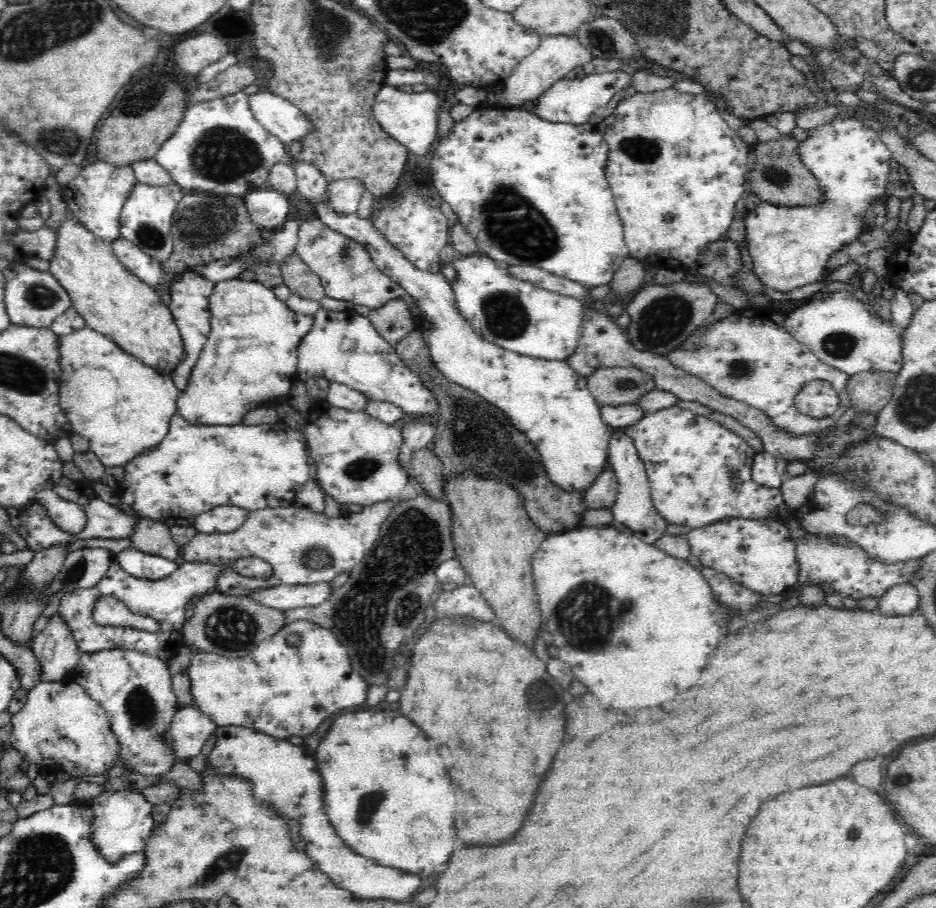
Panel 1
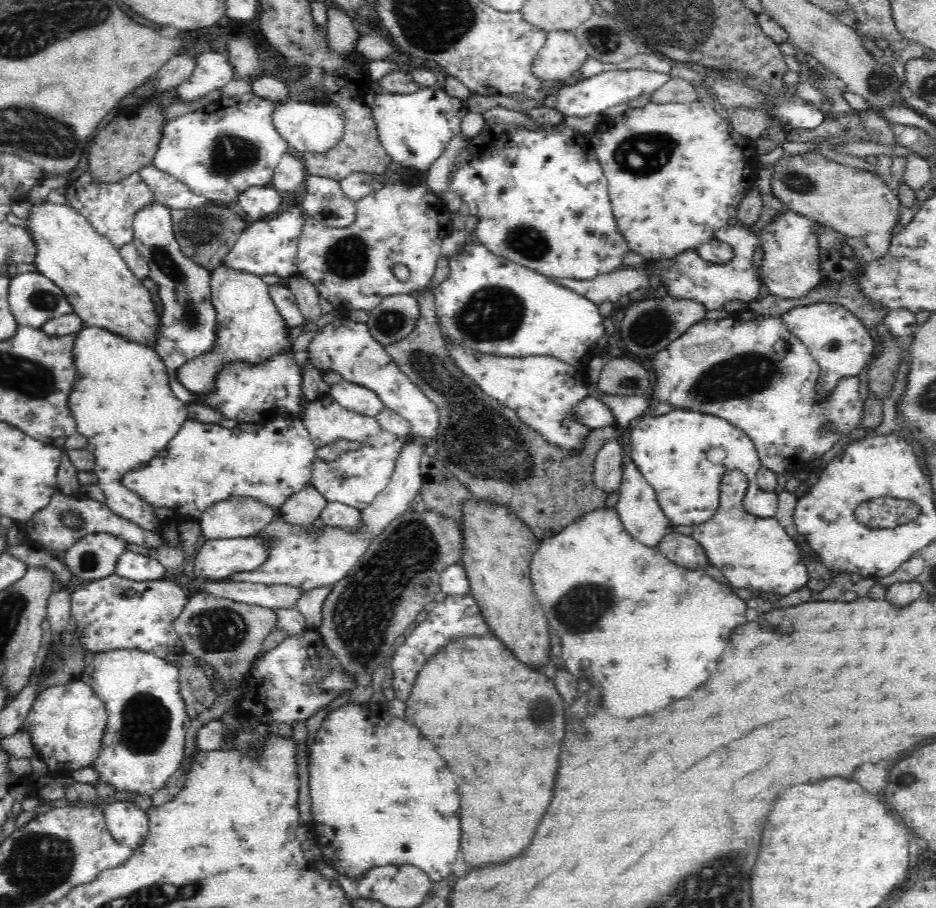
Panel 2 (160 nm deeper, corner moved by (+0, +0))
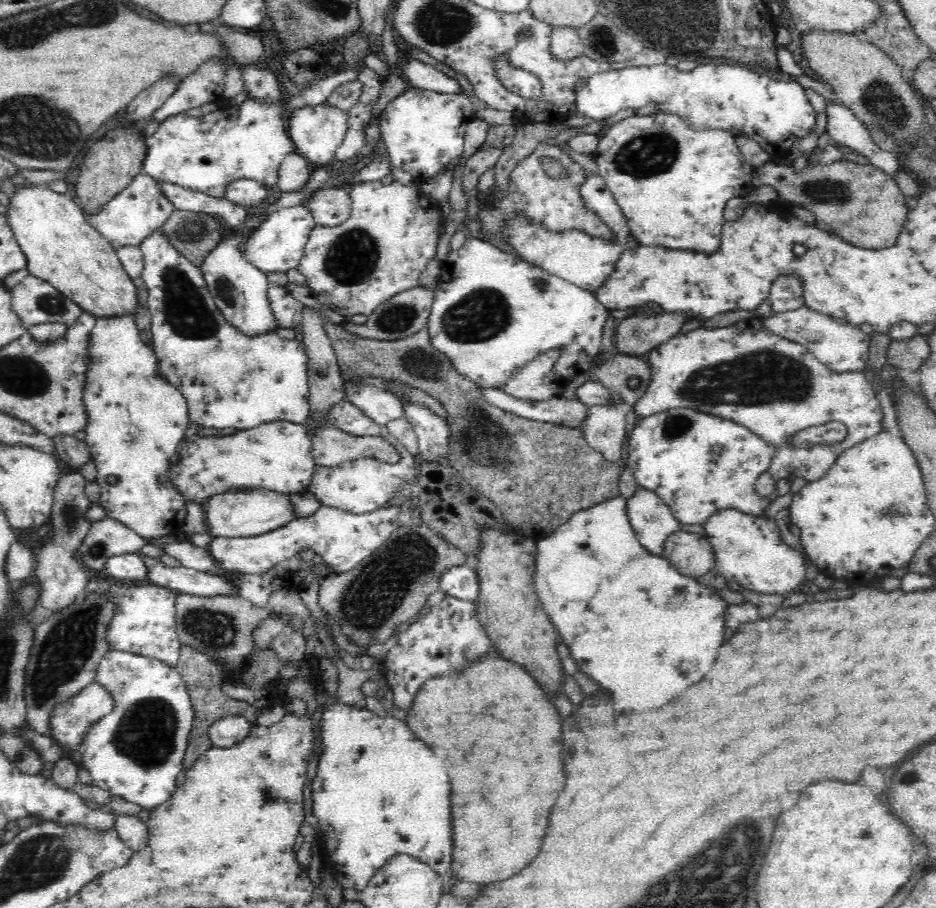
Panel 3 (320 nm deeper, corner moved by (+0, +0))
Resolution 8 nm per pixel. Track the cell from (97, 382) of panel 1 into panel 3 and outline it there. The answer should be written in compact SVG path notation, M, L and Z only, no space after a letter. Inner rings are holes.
M132 315L98 317L91 336L89 355L91 356L92 364L90 364L88 372L86 372L85 405L87 413L89 414L89 421L85 428L85 441L90 447L92 459L98 468L97 477L94 479L98 482L101 488L98 504L106 510L108 516L119 520L122 524L125 524L128 528L137 532L142 538L152 539L157 536L174 535L177 531L181 530L182 525L184 524L184 518L186 518L188 513L185 496L181 494L179 488L171 482L171 476L169 476L169 470L172 466L170 464L170 458L175 456L178 445L182 442L184 432L186 432L189 425L187 400L178 388L161 380L161 378L157 376L158 359L156 359L153 348L148 347L140 339L140 330ZM110 476L115 477L116 482L114 484L111 484L108 481Z

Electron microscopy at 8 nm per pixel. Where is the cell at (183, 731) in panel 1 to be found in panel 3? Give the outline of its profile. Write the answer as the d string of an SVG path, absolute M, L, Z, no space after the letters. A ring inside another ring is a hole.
M226 716L212 724L210 741L212 747L229 748L248 738L256 722L250 722L244 716Z

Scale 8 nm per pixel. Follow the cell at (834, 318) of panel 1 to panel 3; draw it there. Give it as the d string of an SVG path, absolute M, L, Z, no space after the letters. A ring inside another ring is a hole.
M805 307L796 311L771 314L763 320L766 331L802 344L826 367L834 372L857 372L867 367L869 360L871 336L864 333L860 327L846 325L834 321L832 317L824 316L822 313L808 310Z

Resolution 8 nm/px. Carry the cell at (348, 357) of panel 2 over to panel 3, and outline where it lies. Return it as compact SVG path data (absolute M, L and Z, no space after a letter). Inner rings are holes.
M403 401L404 414L412 423L419 440L419 460L440 465L440 458L449 458L451 430L434 411L410 401Z

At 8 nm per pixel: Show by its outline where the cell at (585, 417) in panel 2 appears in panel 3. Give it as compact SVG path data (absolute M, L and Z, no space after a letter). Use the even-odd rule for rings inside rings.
M503 387L480 388L480 399L484 399L484 402L498 407L502 411L510 412L528 420L559 424L570 428L578 426L586 418L586 414L588 414L586 405L574 397L570 400L561 399L560 397L552 397L548 398L548 400L528 400L527 398L518 398L508 394Z

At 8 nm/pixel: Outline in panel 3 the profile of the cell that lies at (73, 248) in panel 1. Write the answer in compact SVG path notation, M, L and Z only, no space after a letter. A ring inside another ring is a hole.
M44 184L16 186L6 205L6 214L17 244L27 256L30 276L50 283L94 316L133 316L136 313L136 286L120 263L116 249L89 223L70 194L44 188Z

